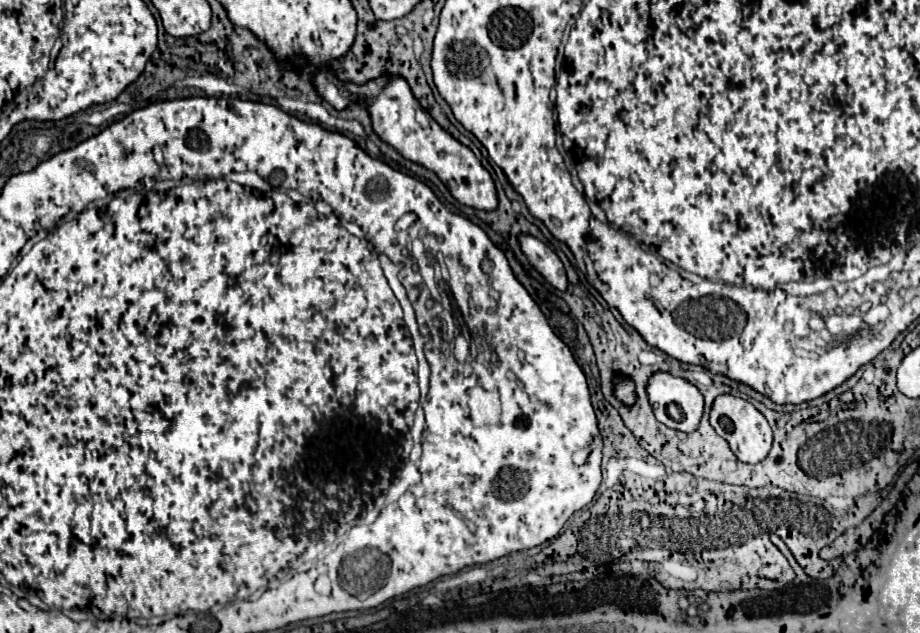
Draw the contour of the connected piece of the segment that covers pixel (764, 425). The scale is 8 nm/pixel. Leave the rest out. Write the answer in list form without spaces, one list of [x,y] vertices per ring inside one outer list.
[[[722,394],[716,396],[712,408],[710,408],[710,426],[724,438],[728,440],[732,452],[740,462],[746,464],[756,464],[766,458],[772,446],[772,430],[766,418],[744,398],[732,396],[732,394]]]

